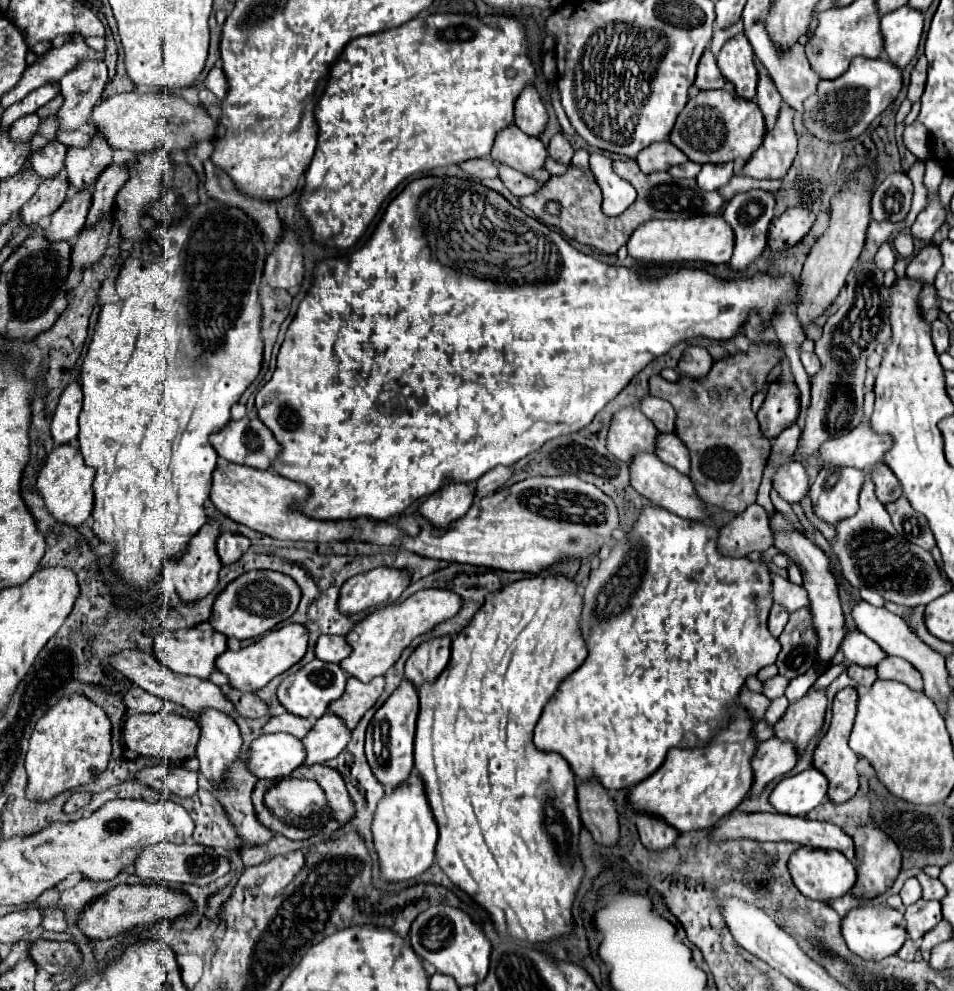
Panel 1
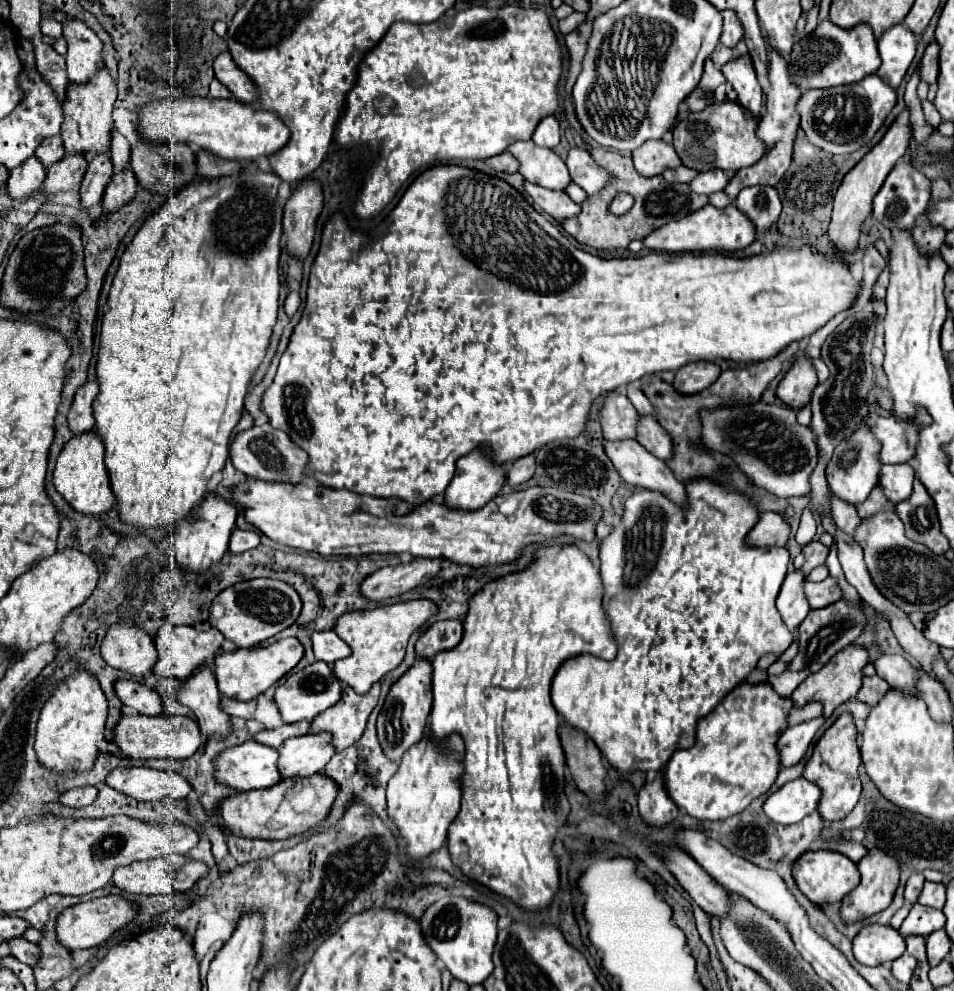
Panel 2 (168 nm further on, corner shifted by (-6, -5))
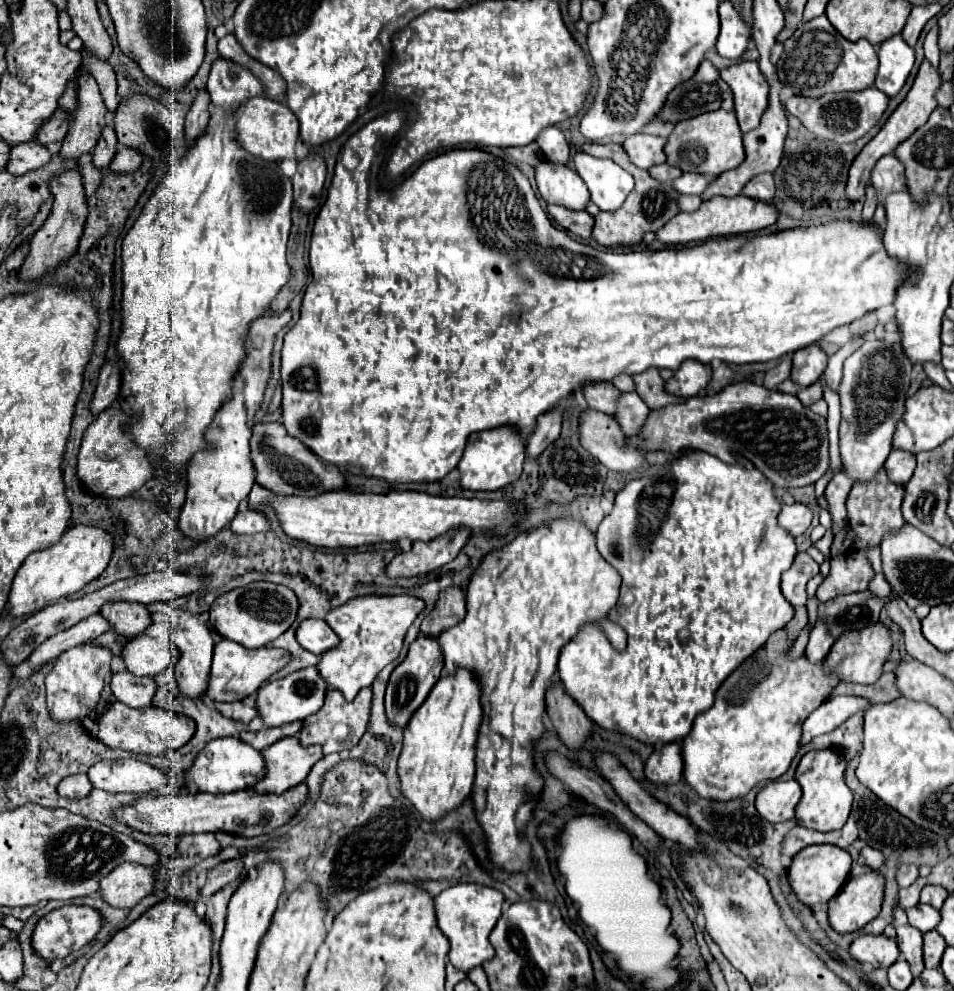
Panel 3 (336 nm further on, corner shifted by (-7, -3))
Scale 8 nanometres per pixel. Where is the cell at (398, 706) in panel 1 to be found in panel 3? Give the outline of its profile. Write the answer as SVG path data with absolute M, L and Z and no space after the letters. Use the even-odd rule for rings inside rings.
M418 635L418 639L410 645L406 659L390 675L388 689L386 689L388 721L392 721L392 725L398 725L400 729L406 729L414 711L424 703L430 689L438 683L440 673L442 673L442 655L436 639L424 639L424 635Z

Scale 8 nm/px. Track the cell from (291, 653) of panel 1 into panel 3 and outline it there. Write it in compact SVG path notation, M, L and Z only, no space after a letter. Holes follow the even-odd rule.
M222 639L214 647L212 683L208 687L208 697L212 701L242 701L248 695L256 693L260 689L260 685L264 685L274 673L278 673L290 659L292 659L292 655L286 649L276 649L276 647L246 649L234 641Z

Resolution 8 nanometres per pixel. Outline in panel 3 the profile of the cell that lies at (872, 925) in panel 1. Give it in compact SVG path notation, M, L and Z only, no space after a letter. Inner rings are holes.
M860 935L850 945L850 955L858 963L870 963L872 967L888 969L900 955L896 939L880 935Z

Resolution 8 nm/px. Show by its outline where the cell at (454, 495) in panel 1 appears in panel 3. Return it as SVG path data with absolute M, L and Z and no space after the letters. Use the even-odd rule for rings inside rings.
M502 427L494 431L480 431L468 437L468 445L458 463L460 487L468 491L498 491L520 477L522 463L524 443L520 441L520 435L514 429Z

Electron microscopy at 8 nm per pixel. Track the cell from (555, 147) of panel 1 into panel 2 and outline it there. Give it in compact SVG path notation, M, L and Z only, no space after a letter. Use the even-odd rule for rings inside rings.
M571 149L567 157L567 167L571 173L571 179L587 193L595 195L603 187L607 187L615 177L605 167L599 167L593 157L585 149Z

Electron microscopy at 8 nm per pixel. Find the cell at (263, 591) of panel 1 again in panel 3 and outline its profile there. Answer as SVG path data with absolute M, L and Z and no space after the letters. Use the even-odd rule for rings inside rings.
M258 581L220 595L210 607L210 625L224 639L236 641L248 649L256 649L272 643L278 635L282 635L296 621L298 607L300 603L292 589L268 581Z

